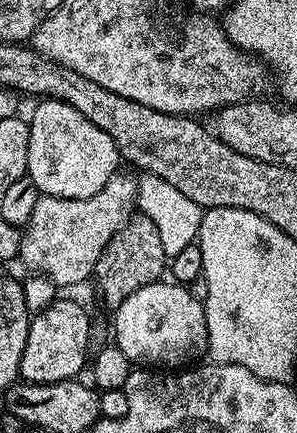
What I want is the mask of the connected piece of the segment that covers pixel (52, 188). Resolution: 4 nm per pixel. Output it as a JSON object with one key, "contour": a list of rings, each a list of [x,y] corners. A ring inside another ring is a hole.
{"contour":[[[42,99],[39,107],[28,115],[30,132],[28,133],[28,165],[26,175],[36,185],[36,189],[43,195],[64,197],[65,199],[87,199],[96,197],[108,185],[111,177],[119,174],[120,156],[112,137],[104,133],[104,129],[96,129],[84,113],[78,113],[60,99]]]}

